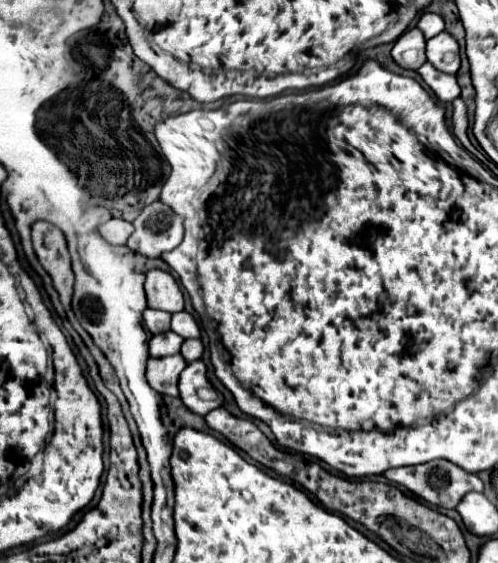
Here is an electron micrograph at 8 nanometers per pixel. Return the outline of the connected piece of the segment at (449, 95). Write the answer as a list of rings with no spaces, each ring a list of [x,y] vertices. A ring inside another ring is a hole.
[[[425,62],[417,72],[441,102],[453,102],[457,96],[461,96],[461,88],[459,88],[457,78],[453,74],[439,72],[429,62]]]

